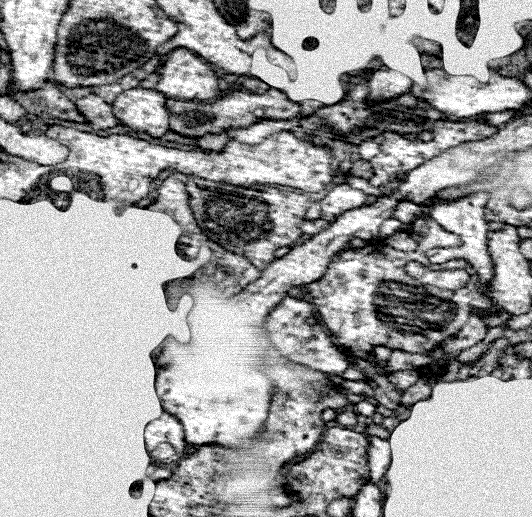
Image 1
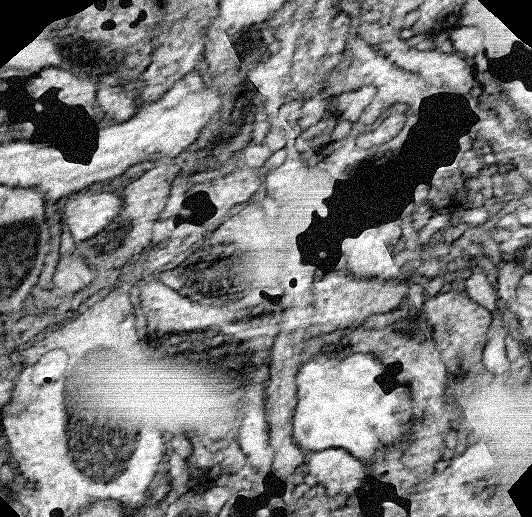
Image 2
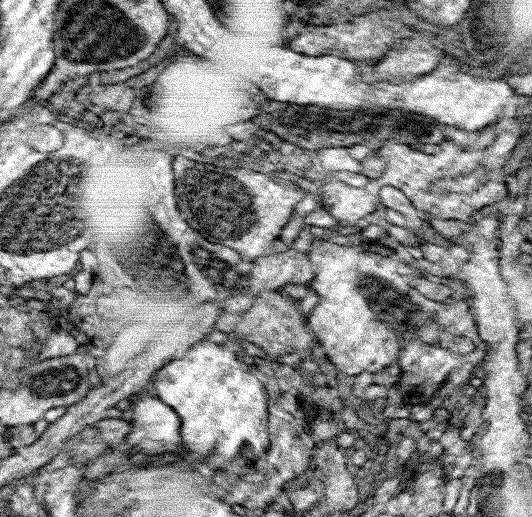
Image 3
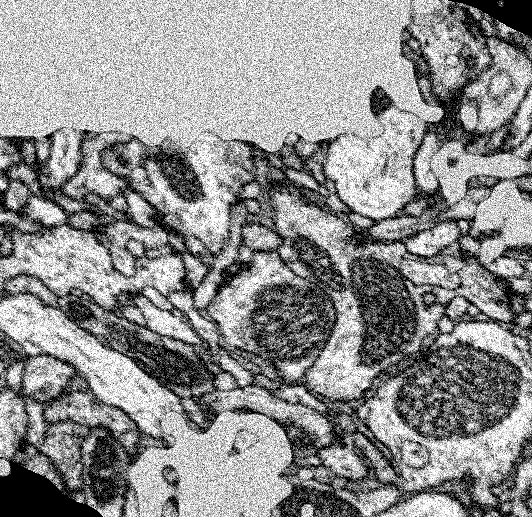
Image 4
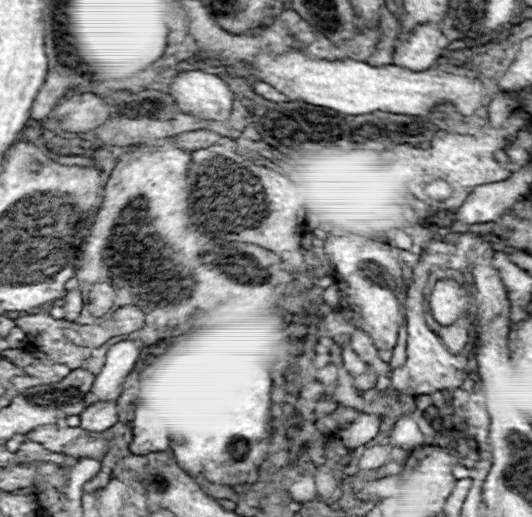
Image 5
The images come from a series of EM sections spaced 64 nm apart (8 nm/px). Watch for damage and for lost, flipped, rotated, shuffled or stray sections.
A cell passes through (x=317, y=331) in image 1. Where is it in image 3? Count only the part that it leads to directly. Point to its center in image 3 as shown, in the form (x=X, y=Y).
(x=274, y=325)

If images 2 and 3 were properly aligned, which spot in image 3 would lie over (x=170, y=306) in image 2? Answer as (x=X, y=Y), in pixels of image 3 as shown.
(x=161, y=189)

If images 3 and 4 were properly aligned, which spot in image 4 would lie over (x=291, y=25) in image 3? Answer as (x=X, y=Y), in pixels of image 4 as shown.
(x=125, y=444)

